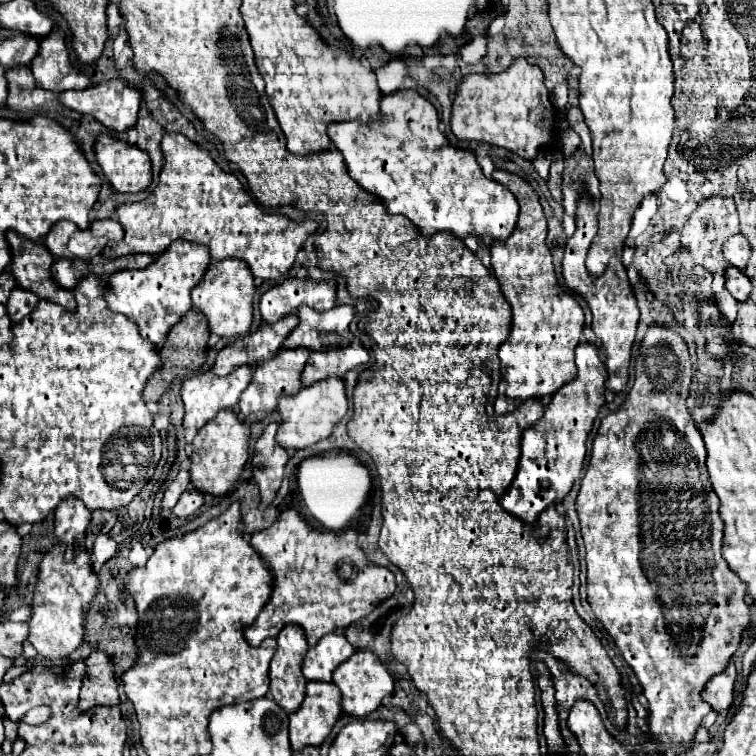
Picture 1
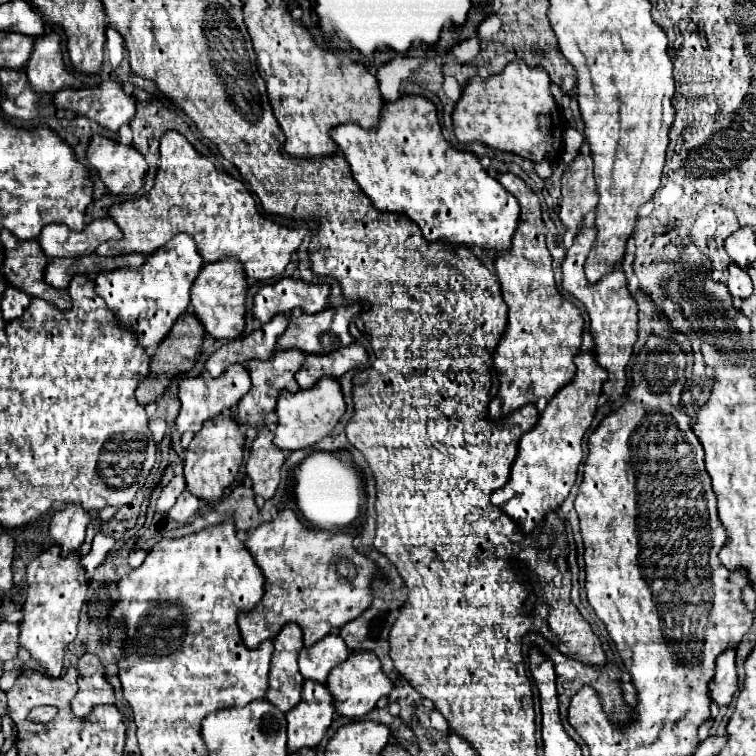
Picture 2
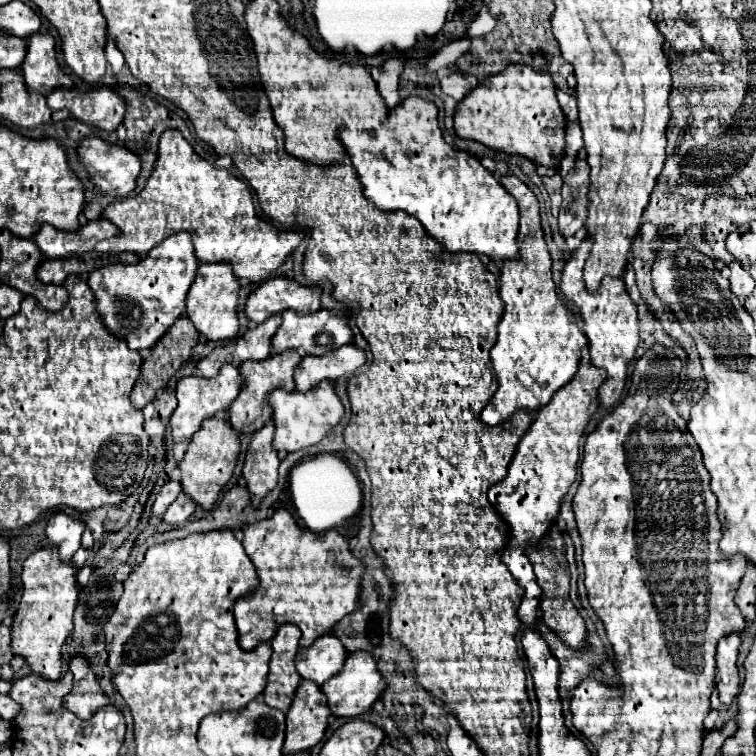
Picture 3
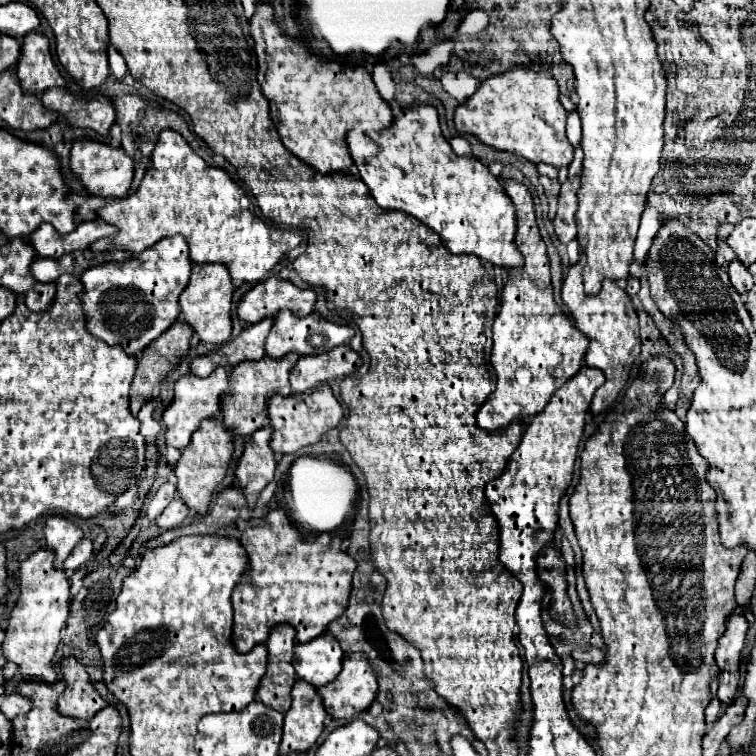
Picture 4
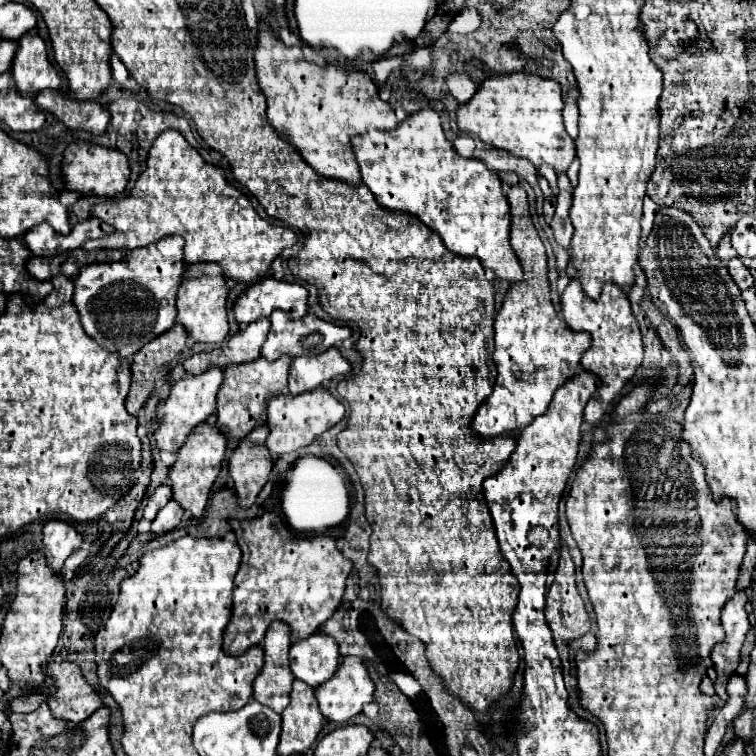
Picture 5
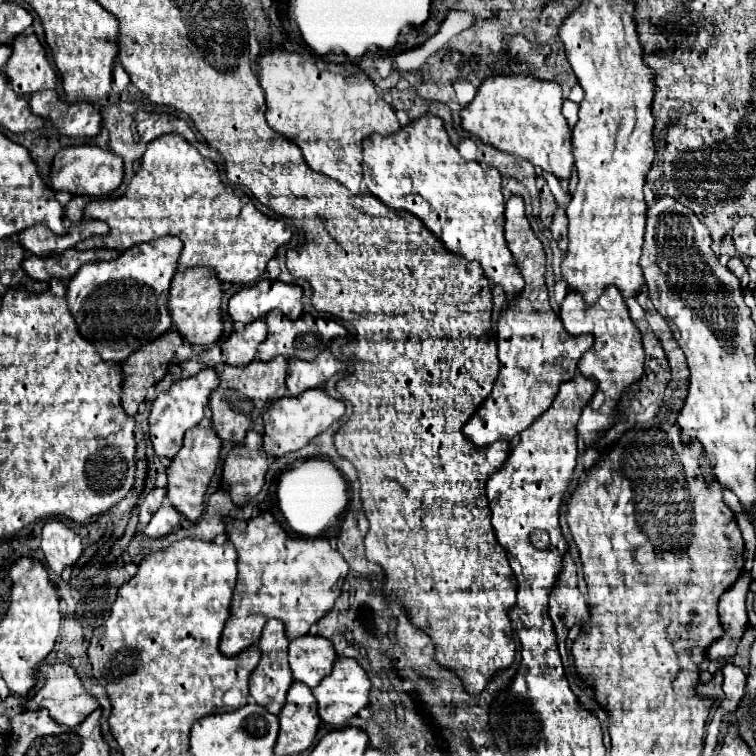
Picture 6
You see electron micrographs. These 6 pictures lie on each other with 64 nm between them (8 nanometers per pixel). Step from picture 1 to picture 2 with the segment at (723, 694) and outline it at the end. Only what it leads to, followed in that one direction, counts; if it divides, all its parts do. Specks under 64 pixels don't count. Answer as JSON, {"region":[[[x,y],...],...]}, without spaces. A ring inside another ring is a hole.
{"region":[[[726,650],[724,654],[720,654],[716,664],[716,674],[708,684],[708,688],[710,688],[712,702],[716,702],[718,706],[728,706],[732,702],[732,696],[738,690],[734,650]]]}

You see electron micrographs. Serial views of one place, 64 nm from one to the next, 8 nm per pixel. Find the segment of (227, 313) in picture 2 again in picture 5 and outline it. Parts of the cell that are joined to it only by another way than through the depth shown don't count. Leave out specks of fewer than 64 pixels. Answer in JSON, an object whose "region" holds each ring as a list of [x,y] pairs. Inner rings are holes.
{"region":[[[196,264],[186,270],[184,282],[178,290],[176,308],[178,308],[178,322],[186,326],[188,334],[196,342],[218,344],[228,336],[228,314],[226,314],[226,300],[228,300],[228,286],[226,278],[216,264]],[[200,270],[200,272],[194,272]]]}

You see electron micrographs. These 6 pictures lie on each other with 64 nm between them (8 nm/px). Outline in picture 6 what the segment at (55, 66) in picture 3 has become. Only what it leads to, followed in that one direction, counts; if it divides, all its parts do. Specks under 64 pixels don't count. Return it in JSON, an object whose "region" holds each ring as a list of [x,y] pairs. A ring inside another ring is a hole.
{"region":[[[20,34],[20,38],[12,42],[12,56],[6,64],[6,74],[12,82],[12,88],[20,96],[56,88],[58,82],[42,44],[34,34]]]}

